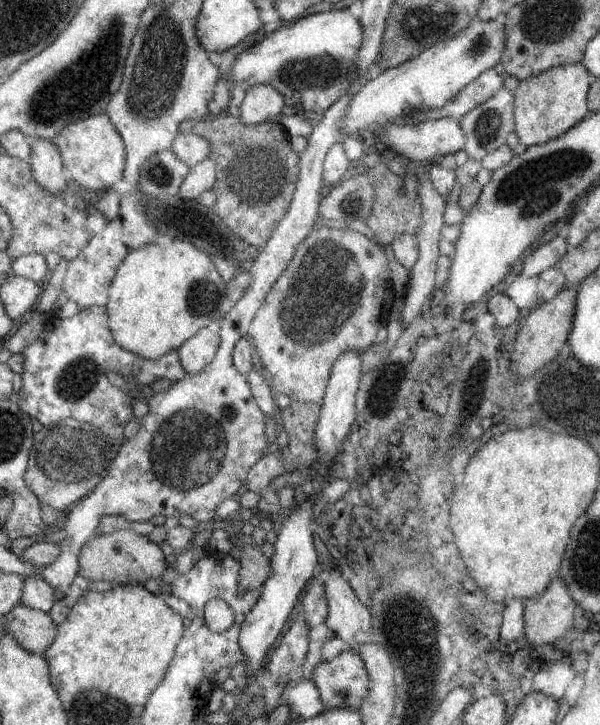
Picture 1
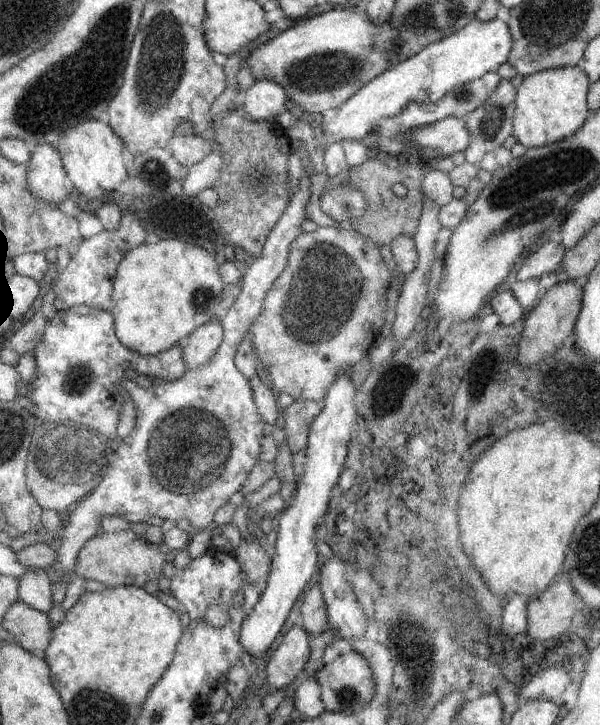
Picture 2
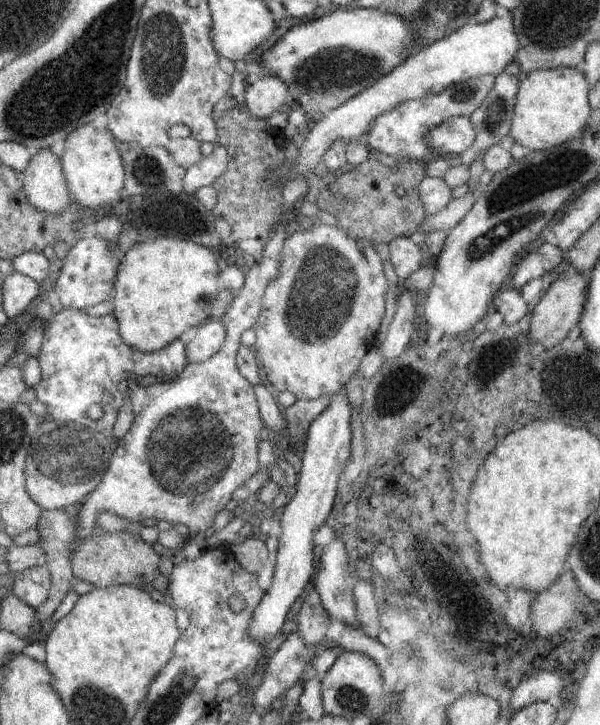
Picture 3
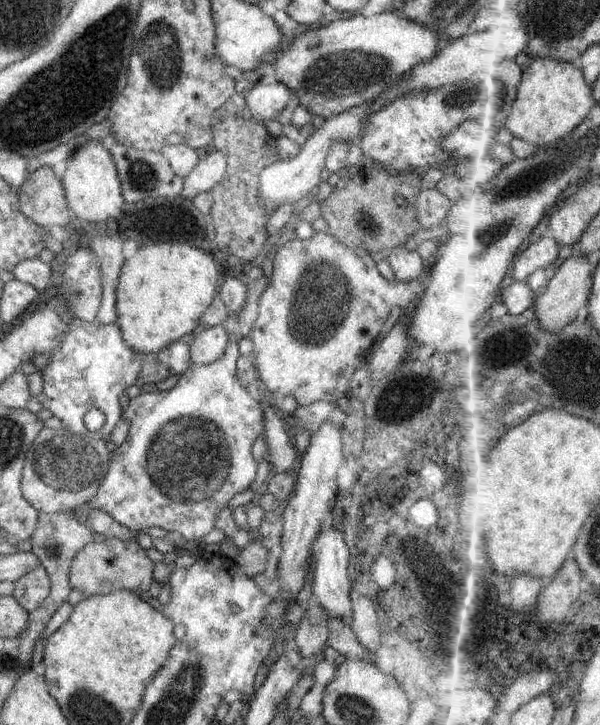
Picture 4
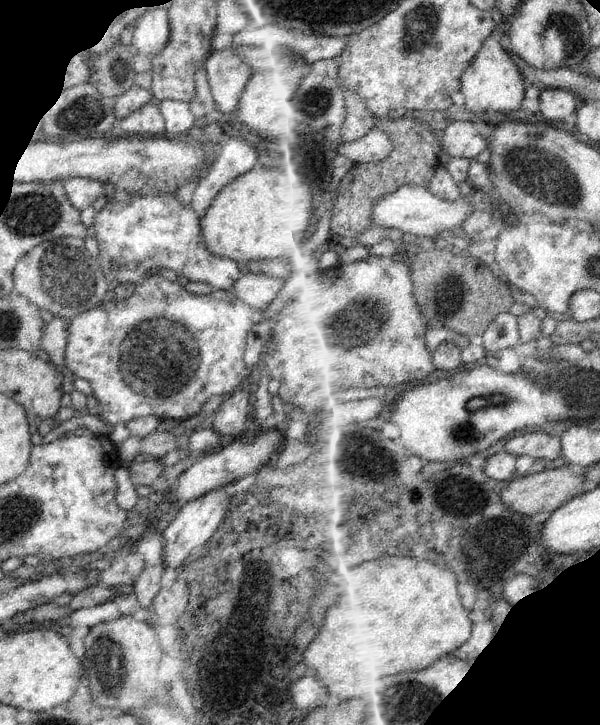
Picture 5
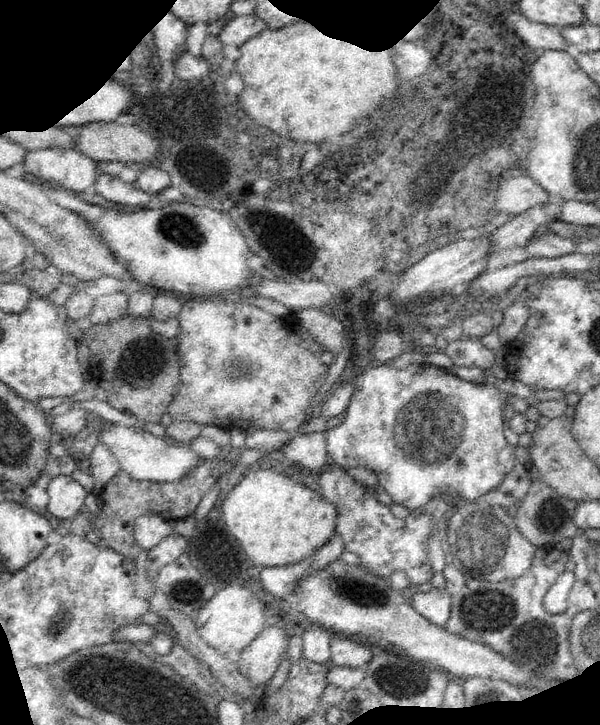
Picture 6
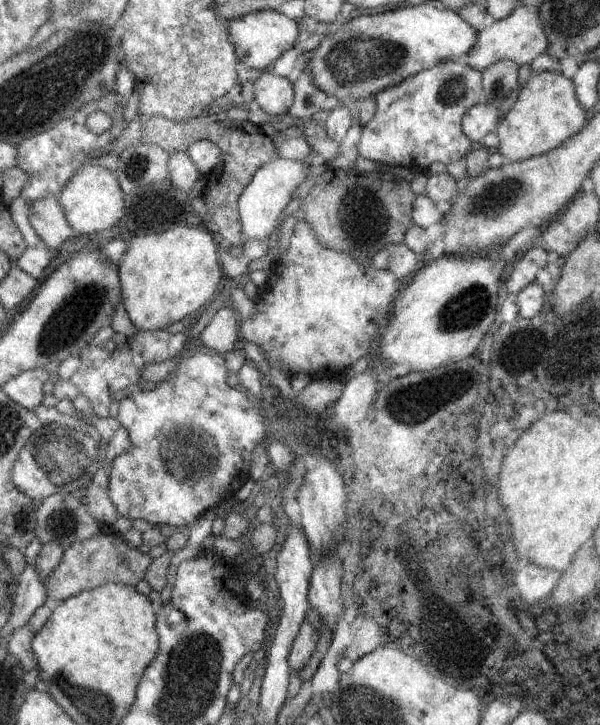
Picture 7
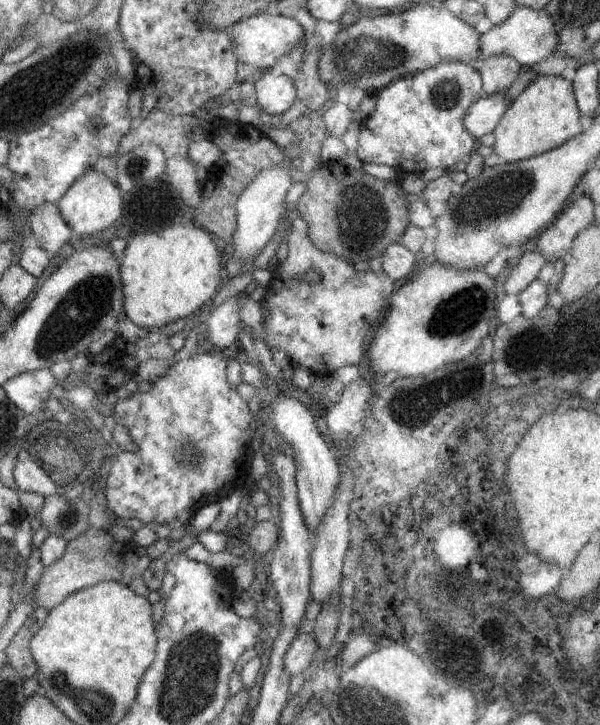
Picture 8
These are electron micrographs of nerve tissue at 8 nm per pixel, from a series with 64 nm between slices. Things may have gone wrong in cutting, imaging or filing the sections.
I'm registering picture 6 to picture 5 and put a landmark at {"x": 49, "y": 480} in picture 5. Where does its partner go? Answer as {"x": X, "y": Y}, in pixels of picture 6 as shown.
{"x": 576, "y": 357}

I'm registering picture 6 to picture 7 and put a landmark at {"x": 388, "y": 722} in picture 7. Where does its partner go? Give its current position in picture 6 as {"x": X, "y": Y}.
{"x": 594, "y": 137}

